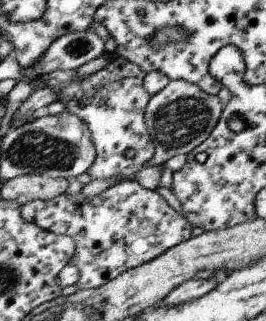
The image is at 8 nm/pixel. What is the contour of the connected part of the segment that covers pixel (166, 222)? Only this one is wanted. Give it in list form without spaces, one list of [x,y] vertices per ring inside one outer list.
[[[122,181],[113,187],[93,195],[91,198],[83,199],[79,192],[77,195],[62,194],[59,197],[47,201],[33,200],[19,206],[19,213],[23,221],[35,223],[37,227],[48,230],[53,234],[68,236],[75,243],[75,255],[69,259],[68,265],[73,265],[79,271],[79,279],[73,283],[77,289],[97,288],[107,281],[115,279],[126,270],[148,263],[161,256],[171,247],[187,241],[191,237],[191,228],[187,219],[180,213],[176,213],[167,205],[163,197],[155,191],[144,189],[136,181]]]

